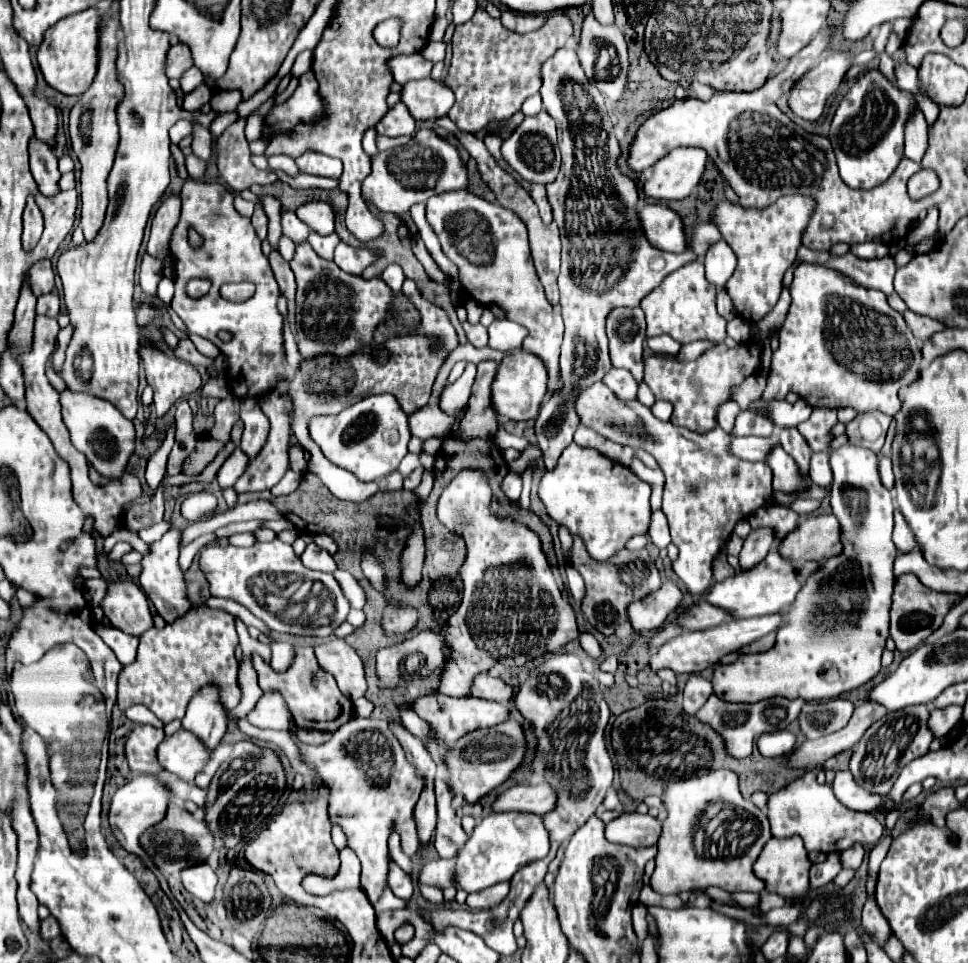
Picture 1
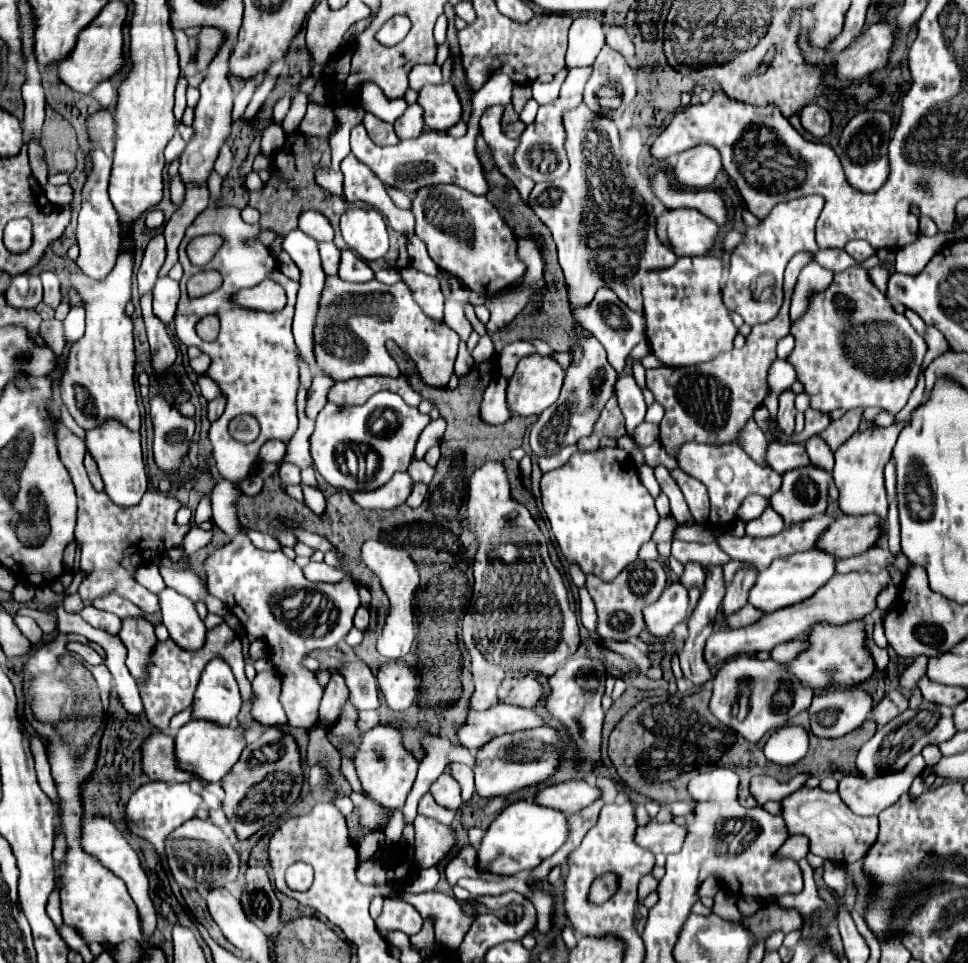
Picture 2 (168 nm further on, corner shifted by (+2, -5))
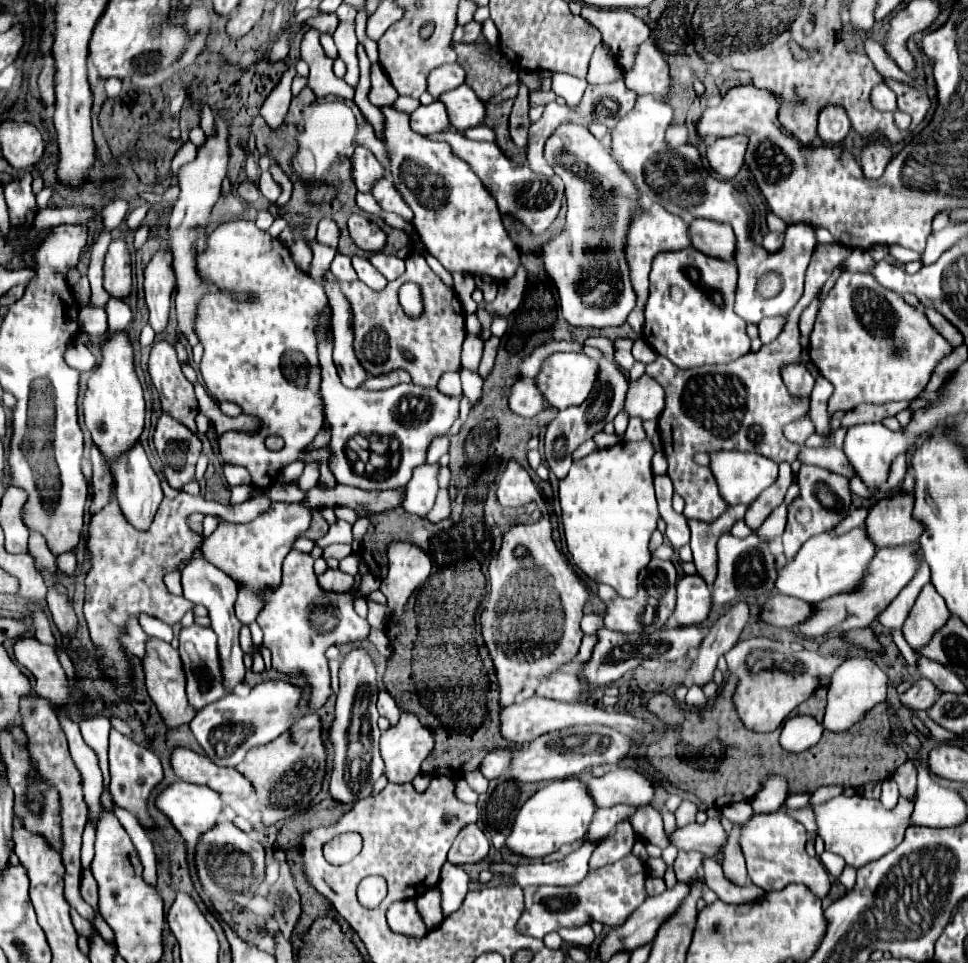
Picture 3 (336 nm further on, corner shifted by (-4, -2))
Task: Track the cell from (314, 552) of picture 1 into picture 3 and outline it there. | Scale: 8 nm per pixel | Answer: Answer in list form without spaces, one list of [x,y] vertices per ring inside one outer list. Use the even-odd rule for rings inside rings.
[[[328,569],[324,575],[318,577],[318,583],[322,589],[326,591],[350,591],[350,587],[354,585],[354,577],[348,573],[342,573],[340,569]]]

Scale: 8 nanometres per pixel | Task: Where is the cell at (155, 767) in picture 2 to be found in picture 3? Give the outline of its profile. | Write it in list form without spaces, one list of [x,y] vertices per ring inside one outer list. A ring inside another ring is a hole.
[[[186,747],[174,749],[172,767],[180,779],[188,783],[206,785],[218,793],[236,793],[244,799],[254,793],[254,787],[248,783],[248,779],[242,773],[238,773],[232,767],[218,767],[210,763],[210,759]]]

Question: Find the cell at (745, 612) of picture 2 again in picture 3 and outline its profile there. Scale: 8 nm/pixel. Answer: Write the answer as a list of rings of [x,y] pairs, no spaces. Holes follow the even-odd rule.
[[[776,593],[764,603],[762,621],[776,627],[794,629],[796,625],[802,625],[808,617],[812,617],[812,609],[812,603],[802,603],[802,599]]]

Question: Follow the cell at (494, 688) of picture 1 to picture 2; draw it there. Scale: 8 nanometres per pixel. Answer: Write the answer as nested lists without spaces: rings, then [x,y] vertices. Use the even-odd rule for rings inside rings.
[[[528,674],[528,678],[524,678],[522,684],[514,686],[512,692],[504,700],[500,700],[500,702],[514,704],[514,706],[524,706],[524,708],[532,708],[536,702],[542,700],[544,694],[546,694],[546,690],[536,680],[536,674]]]

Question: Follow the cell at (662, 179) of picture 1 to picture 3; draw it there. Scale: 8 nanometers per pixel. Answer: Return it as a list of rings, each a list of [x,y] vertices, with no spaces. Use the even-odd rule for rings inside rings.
[[[734,135],[734,137],[722,137],[708,145],[708,161],[714,171],[718,171],[722,177],[732,179],[738,175],[738,171],[744,165],[744,153],[748,147],[746,135]]]

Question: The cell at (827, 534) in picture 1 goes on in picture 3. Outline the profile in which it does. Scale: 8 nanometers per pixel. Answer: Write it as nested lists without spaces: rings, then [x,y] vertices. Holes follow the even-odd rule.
[[[896,491],[890,497],[880,499],[866,519],[866,531],[878,547],[896,547],[914,543],[924,527],[912,517],[914,493]]]

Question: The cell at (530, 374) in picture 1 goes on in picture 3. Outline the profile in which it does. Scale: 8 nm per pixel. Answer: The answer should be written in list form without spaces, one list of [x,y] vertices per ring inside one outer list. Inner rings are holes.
[[[554,353],[544,361],[538,387],[556,409],[566,409],[588,399],[598,381],[598,363],[584,353]]]

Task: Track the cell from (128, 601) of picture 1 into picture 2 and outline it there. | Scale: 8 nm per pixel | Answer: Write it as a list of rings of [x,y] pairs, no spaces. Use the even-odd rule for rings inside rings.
[[[122,618],[122,628],[120,628],[120,640],[128,648],[128,660],[126,666],[130,674],[142,682],[150,658],[150,650],[156,644],[154,636],[154,626],[144,618]]]

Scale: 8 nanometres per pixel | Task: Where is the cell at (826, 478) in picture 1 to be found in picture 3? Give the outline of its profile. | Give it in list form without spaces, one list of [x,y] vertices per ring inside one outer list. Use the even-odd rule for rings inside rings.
[[[818,375],[816,377],[816,385],[812,389],[812,395],[810,395],[810,417],[816,425],[816,433],[820,435],[828,435],[830,433],[830,427],[828,427],[828,411],[826,411],[826,401],[830,399],[834,387],[832,383]]]

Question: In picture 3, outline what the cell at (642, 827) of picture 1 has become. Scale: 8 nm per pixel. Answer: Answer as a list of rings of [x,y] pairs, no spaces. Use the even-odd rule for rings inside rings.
[[[708,819],[704,825],[690,823],[670,835],[672,845],[684,851],[700,851],[706,857],[714,857],[726,847],[726,831],[718,819]]]

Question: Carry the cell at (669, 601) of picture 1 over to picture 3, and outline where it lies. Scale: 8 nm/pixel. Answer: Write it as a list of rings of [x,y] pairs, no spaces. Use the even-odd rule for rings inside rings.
[[[684,575],[678,581],[678,603],[674,617],[678,625],[700,625],[712,613],[712,591],[700,575]]]

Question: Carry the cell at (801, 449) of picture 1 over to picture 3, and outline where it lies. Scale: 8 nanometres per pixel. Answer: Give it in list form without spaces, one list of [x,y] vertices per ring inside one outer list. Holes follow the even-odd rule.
[[[802,349],[800,361],[794,361],[794,363],[782,367],[782,381],[786,383],[786,387],[790,387],[792,395],[808,397],[814,387],[814,377],[810,375],[806,363],[810,363],[808,349]]]

